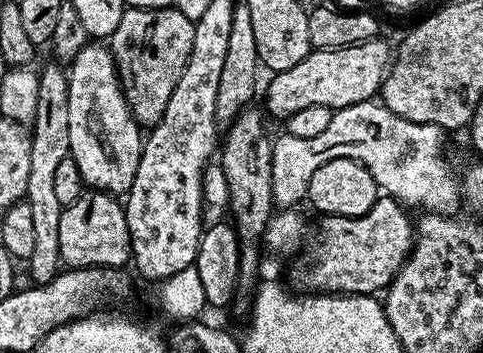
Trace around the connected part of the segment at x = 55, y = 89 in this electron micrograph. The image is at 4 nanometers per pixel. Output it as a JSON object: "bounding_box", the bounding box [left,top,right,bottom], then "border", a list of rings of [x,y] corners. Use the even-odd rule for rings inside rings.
{"bounding_box":[25,61,70,286],"border":[[[50,61],[44,69],[39,70],[40,88],[30,129],[28,189],[25,198],[25,202],[31,206],[31,218],[34,218],[35,247],[26,260],[26,266],[30,271],[29,280],[35,286],[45,286],[52,281],[62,265],[59,239],[60,217],[64,209],[56,196],[56,170],[70,154],[67,81],[67,72],[57,62]]]}

